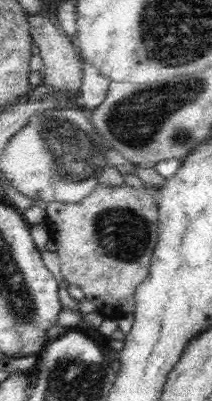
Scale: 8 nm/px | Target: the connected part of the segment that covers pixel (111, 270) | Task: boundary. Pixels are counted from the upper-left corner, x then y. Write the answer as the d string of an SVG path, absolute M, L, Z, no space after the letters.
M98 183L81 202L44 204L45 223L57 245L65 283L82 288L84 298L95 304L103 317L118 320L135 310L134 294L146 279L157 244L158 196L159 190L153 186L137 189L125 183L109 187Z

